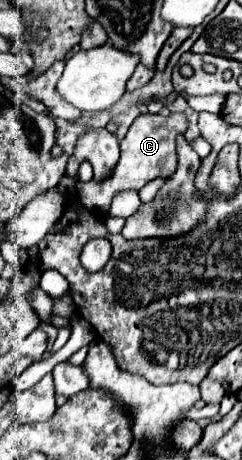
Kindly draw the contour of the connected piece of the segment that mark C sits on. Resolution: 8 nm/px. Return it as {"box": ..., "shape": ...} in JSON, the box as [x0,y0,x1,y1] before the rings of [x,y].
{"box":[77,114,187,214],"shape":[[[169,114],[169,116],[139,116],[127,136],[121,140],[121,158],[113,170],[113,174],[103,182],[77,182],[77,192],[87,206],[87,210],[97,214],[107,214],[111,200],[117,192],[123,190],[141,190],[149,180],[163,176],[169,178],[177,168],[177,156],[175,156],[175,136],[179,132],[185,132],[187,118],[183,114]]]}

